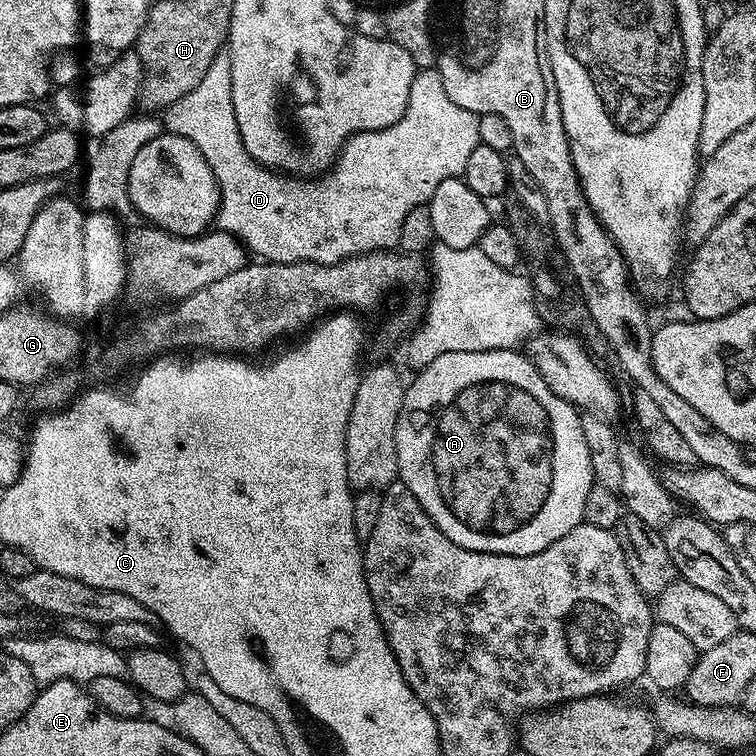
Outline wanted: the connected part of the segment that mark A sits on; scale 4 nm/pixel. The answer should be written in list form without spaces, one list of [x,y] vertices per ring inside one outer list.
[[[511,348],[488,349],[478,353],[444,353],[434,358],[425,369],[417,371],[404,390],[402,410],[398,414],[396,423],[396,449],[398,450],[398,479],[404,483],[418,498],[422,510],[450,538],[450,542],[458,542],[471,552],[497,552],[511,556],[529,556],[546,550],[562,534],[570,534],[574,526],[578,526],[584,519],[583,510],[586,496],[593,486],[592,471],[590,470],[590,450],[586,446],[586,437],[582,434],[581,413],[573,405],[567,404],[538,374],[523,351]]]

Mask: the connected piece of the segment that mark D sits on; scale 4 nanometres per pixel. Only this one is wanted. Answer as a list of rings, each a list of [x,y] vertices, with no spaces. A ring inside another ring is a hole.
[[[227,54],[218,55],[214,58],[214,62],[210,62],[210,70],[206,70],[202,82],[198,82],[198,86],[194,86],[194,90],[190,90],[190,94],[178,98],[178,102],[174,102],[170,107],[163,109],[163,124],[167,131],[194,142],[194,146],[198,146],[198,150],[202,150],[202,158],[206,158],[206,162],[210,162],[210,170],[214,170],[214,178],[218,182],[218,190],[220,191],[220,208],[216,212],[215,227],[219,231],[229,232],[231,236],[235,236],[251,255],[252,252],[256,255],[253,257],[270,264],[293,264],[294,262],[337,264],[343,260],[349,260],[351,256],[395,249],[400,243],[402,221],[406,219],[406,214],[410,214],[410,210],[414,210],[420,204],[427,204],[428,199],[434,194],[434,190],[438,190],[438,186],[440,183],[446,182],[446,178],[463,177],[466,161],[469,160],[470,154],[474,151],[474,146],[482,143],[482,136],[480,136],[481,117],[470,110],[462,110],[458,106],[454,106],[450,94],[446,94],[446,86],[442,86],[442,78],[436,68],[421,68],[417,71],[414,82],[410,86],[410,102],[406,106],[406,114],[402,114],[402,118],[398,122],[394,122],[394,126],[373,132],[354,134],[344,143],[343,148],[340,149],[340,155],[336,157],[335,164],[323,176],[319,178],[293,178],[287,174],[273,172],[270,168],[264,168],[254,158],[250,158],[250,154],[246,154],[246,146],[242,146],[238,122],[234,118],[234,102],[230,94],[231,85],[230,58]]]

